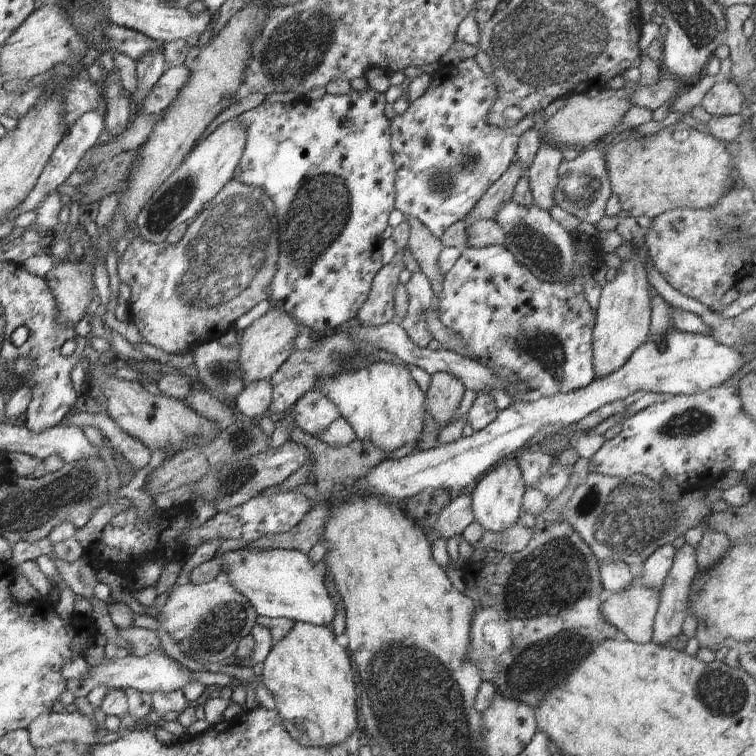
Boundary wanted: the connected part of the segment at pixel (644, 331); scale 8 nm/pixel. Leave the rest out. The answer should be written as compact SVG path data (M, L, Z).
M633 245L634 258L622 261L616 278L602 285L599 306L595 315L595 325L592 331L594 378L601 379L615 373L651 336L651 287L647 279L645 263L642 256Z

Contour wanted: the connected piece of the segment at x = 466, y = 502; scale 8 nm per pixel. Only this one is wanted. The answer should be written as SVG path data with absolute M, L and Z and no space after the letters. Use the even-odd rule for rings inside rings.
M455 494L454 498L439 512L435 527L426 527L430 539L435 536L449 539L462 534L475 521L470 494Z

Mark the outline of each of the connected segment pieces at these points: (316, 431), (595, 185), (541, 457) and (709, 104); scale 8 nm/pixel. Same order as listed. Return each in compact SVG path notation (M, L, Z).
M308 391L290 411L296 424L310 436L318 438L332 421L341 417L340 411L322 391Z
M583 149L571 161L563 159L558 167L558 178L558 184L553 192L556 206L560 206L566 212L573 213L581 222L595 225L604 218L606 202L612 196L612 191L602 151Z
M540 445L526 446L513 457L519 466L526 487L531 487L539 478L546 476L555 460L549 452L542 450Z
M724 81L710 87L700 106L712 116L740 115L744 112L745 100L745 92L741 92L736 83Z

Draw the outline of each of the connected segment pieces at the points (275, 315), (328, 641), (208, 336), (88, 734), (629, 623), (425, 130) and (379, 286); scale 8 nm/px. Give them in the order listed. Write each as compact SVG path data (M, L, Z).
M275 305L247 326L239 343L239 367L245 386L255 380L269 379L293 353L294 340L302 331L303 327L289 312Z
M298 621L274 643L263 662L263 684L274 697L282 724L305 747L342 744L352 733L359 732L354 674L348 655L328 625Z
M232 178L232 180L228 181L226 186L206 204L202 212L199 212L198 216L195 216L194 220L188 225L186 232L182 235L182 238L176 244L170 244L167 240L152 244L142 237L135 235L132 242L127 246L122 258L119 258L117 271L121 282L128 284L131 288L130 299L127 302L130 316L129 321L136 325L140 336L143 336L142 342L148 342L148 344L152 344L152 346L162 348L164 352L172 354L182 353L185 348L193 349L199 344L218 340L223 334L226 334L233 328L236 319L240 318L242 314L246 314L248 310L252 310L252 308L254 308L258 302L262 302L262 300L270 301L269 288L271 280L275 275L277 260L279 259L279 240L278 236L275 235L274 227L274 221L276 220L275 214L275 204L266 192L257 186L247 185L238 179Z
M79 710L57 713L50 711L36 717L26 728L34 748L50 748L58 743L82 743L88 746L100 742L96 720Z
M637 570L634 571L636 572L634 578L625 589L612 592L610 589L603 588L602 592L599 592L601 596L601 614L608 624L617 628L618 639L644 644L652 641L654 618L659 607L661 588L658 590L645 587L638 580Z
M471 57L460 61L450 72L436 72L426 92L411 102L407 112L390 120L392 156L396 165L395 209L408 219L418 219L437 239L451 224L461 221L490 185L506 172L517 154L520 136L534 126L532 113L510 128L491 125L487 114L497 97L494 78L484 73Z
M402 249L399 250L391 259L391 262L384 265L373 278L373 283L371 284L371 289L368 295L368 298L364 301L364 304L360 307L360 310L357 312L357 318L355 323L360 325L367 326L382 326L386 323L392 323L396 321L396 316L394 312L394 293L396 290L396 286L399 283L399 274L404 270L405 265L404 261L402 261L402 257L404 256L404 252L407 250Z

